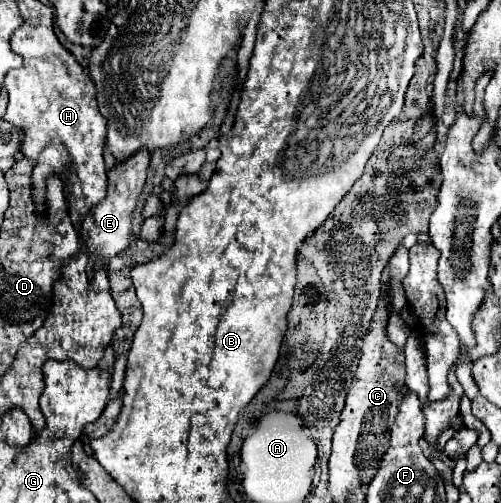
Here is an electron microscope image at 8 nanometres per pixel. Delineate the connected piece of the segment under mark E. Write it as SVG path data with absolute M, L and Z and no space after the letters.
M140 149L130 159L114 163L114 167L108 171L108 193L106 193L106 197L82 221L82 229L88 233L92 245L96 247L96 255L100 259L110 259L128 247L132 211L136 207L138 195L142 193L148 163L150 163L150 151L148 149Z

